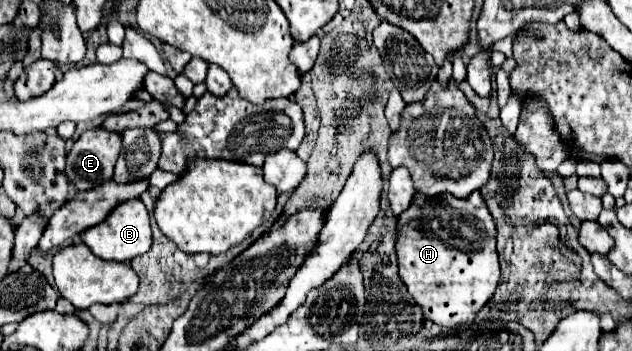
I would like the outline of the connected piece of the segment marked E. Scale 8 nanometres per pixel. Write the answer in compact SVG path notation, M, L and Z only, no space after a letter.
M103 127L85 131L67 155L67 179L79 189L87 191L113 177L115 159L121 151L117 133Z

